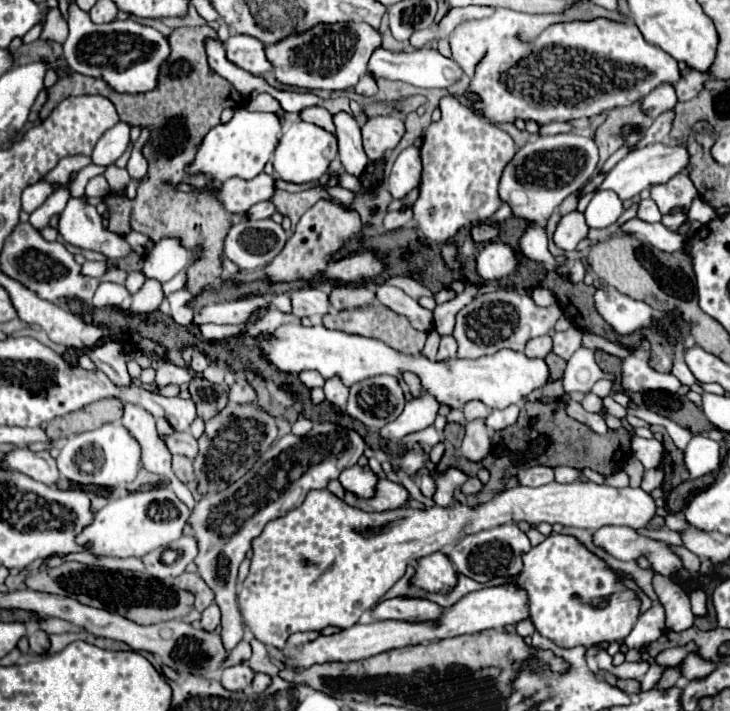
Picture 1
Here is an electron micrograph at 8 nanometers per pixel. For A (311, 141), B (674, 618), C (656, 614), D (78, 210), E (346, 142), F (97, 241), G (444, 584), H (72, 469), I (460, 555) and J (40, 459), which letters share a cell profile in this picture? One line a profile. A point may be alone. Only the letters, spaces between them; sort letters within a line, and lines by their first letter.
A
B
C
D F
E
G
H
I
J

